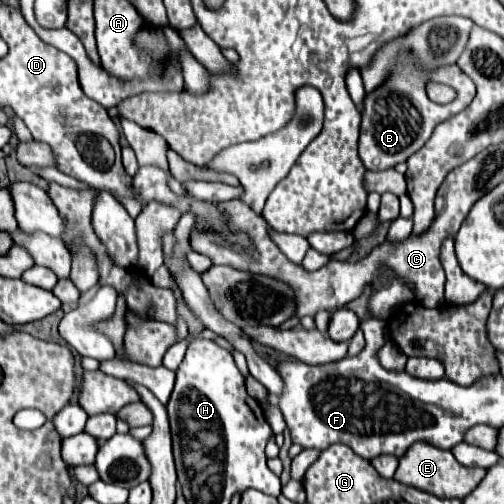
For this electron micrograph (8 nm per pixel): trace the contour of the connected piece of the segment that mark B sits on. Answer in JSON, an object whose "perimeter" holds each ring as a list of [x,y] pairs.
{"perimeter":[[[403,59],[391,77],[373,93],[367,93],[363,105],[363,121],[359,135],[359,157],[369,171],[385,171],[395,167],[397,163],[405,163],[415,151],[419,151],[425,141],[431,137],[433,129],[445,119],[463,111],[475,97],[473,81],[461,73],[457,65],[449,65],[445,69],[437,69],[431,73],[431,79],[443,85],[449,85],[457,91],[455,101],[447,105],[433,103],[425,93],[425,77],[415,69],[411,59]]]}

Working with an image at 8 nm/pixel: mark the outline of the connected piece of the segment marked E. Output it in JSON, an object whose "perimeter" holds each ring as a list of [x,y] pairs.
{"perimeter":[[[417,441],[399,459],[399,467],[397,467],[393,479],[397,479],[399,483],[405,483],[405,485],[411,485],[415,489],[427,491],[431,495],[437,495],[437,497],[465,499],[479,485],[479,481],[483,477],[485,477],[485,469],[463,467],[463,465],[459,465],[459,461],[453,457],[451,451],[439,449],[427,441]]]}

